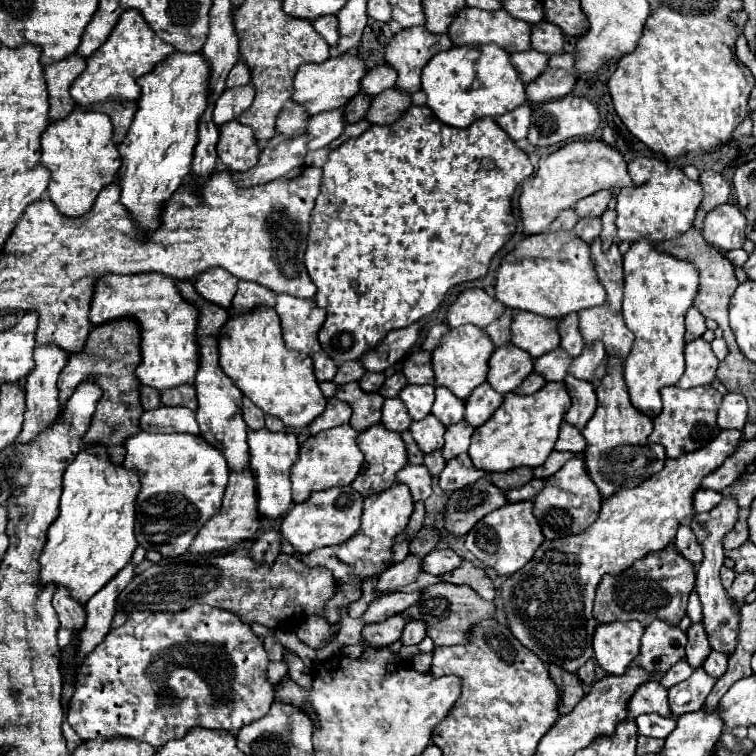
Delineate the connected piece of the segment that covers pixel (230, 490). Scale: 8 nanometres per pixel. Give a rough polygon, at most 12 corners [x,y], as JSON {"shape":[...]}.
{"shape":[[249,473],[229,475],[223,505],[189,553],[227,551],[259,529]]}

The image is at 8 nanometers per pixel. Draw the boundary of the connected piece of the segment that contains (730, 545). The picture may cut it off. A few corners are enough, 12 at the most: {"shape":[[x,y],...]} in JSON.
{"shape":[[741,517],[723,537],[725,549],[737,549],[749,537],[749,525]]}

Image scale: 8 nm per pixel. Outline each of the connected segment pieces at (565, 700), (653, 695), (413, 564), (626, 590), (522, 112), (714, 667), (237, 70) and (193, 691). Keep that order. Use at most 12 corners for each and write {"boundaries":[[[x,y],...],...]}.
{"boundaries":[[[549,667],[561,691],[559,713],[569,713],[581,699],[583,687],[575,673]],[[647,681],[627,703],[631,717],[669,717],[667,689]],[[407,555],[381,575],[375,591],[395,593],[415,581],[421,559]],[[675,545],[597,587],[599,623],[679,625],[693,563]],[[529,105],[495,117],[497,125],[519,141],[529,131]],[[719,651],[703,663],[707,675],[719,679],[727,671],[727,657]],[[239,61],[227,77],[227,87],[249,83],[249,67]],[[201,603],[135,611],[81,665],[83,741],[155,749],[269,713],[263,641]]]}

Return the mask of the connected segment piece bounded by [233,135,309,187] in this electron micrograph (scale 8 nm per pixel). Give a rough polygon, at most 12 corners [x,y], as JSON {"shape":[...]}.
{"shape":[[275,135],[249,173],[235,173],[237,187],[281,179],[303,165],[307,135]]}

